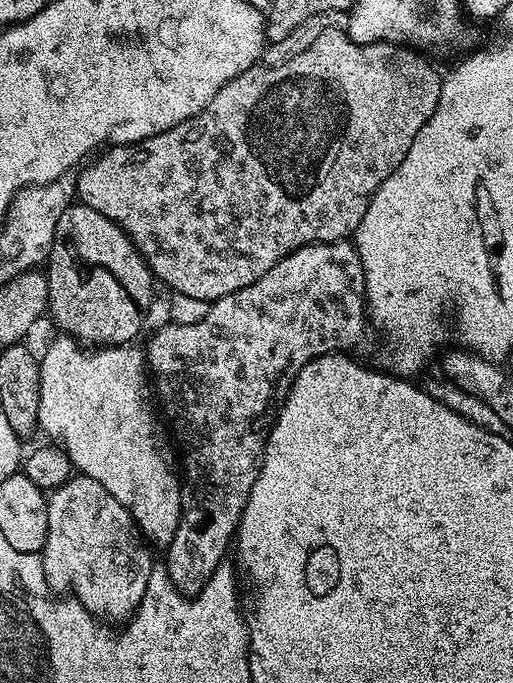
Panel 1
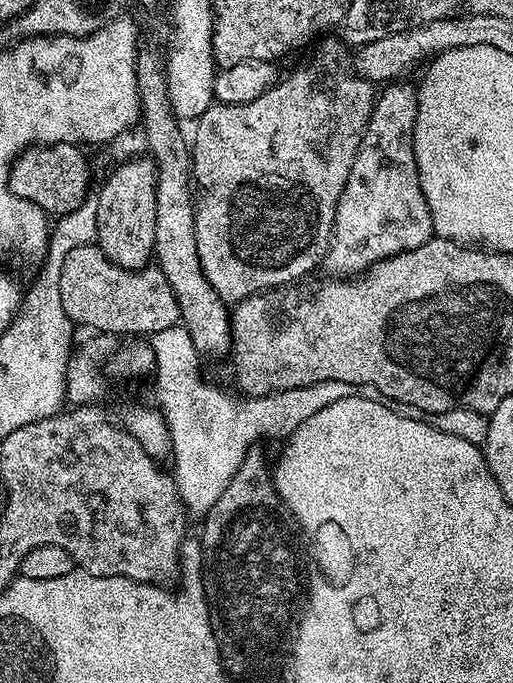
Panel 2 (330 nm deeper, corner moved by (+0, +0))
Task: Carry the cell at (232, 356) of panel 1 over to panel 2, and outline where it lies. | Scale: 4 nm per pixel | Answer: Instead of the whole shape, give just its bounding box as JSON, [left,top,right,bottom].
[322,82,433,278]

